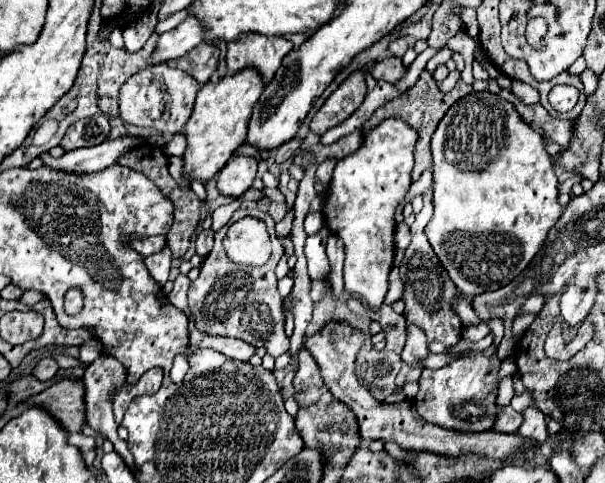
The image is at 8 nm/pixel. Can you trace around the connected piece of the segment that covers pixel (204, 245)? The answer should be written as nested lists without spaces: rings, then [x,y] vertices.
[[[212,229],[201,230],[201,232],[197,234],[195,248],[197,248],[197,254],[199,254],[199,256],[203,256],[203,258],[205,258],[205,256],[209,254],[209,250],[213,248],[214,234],[215,232]]]

